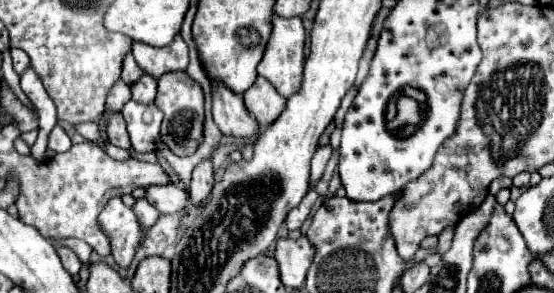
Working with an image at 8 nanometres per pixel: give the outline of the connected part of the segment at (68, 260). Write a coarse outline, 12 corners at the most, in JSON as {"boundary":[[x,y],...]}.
{"boundary":[[60,246],[58,252],[62,266],[72,276],[82,268],[78,258],[70,248]]}

